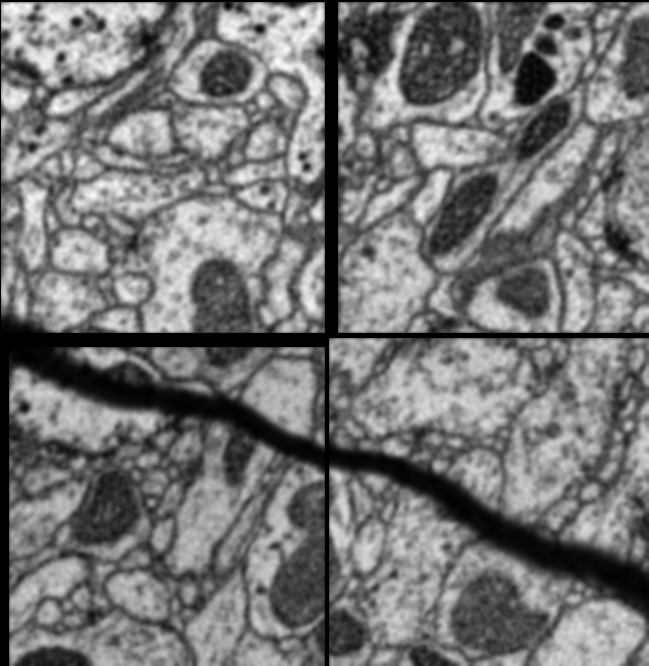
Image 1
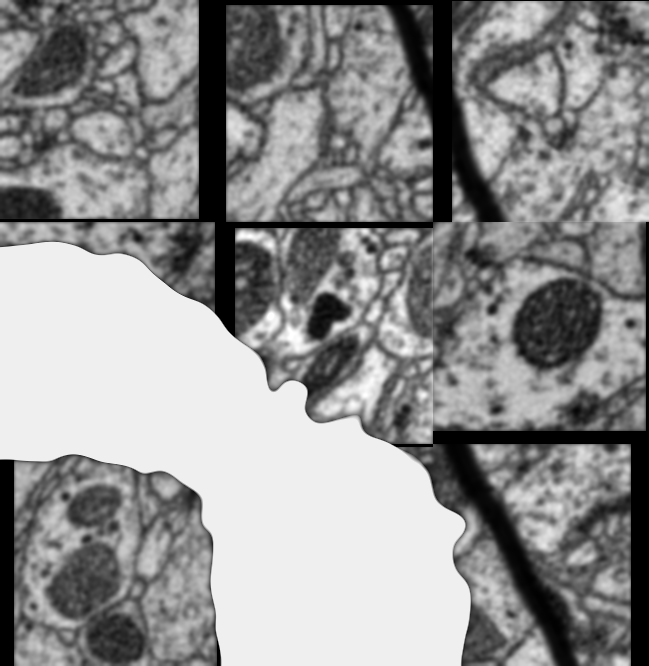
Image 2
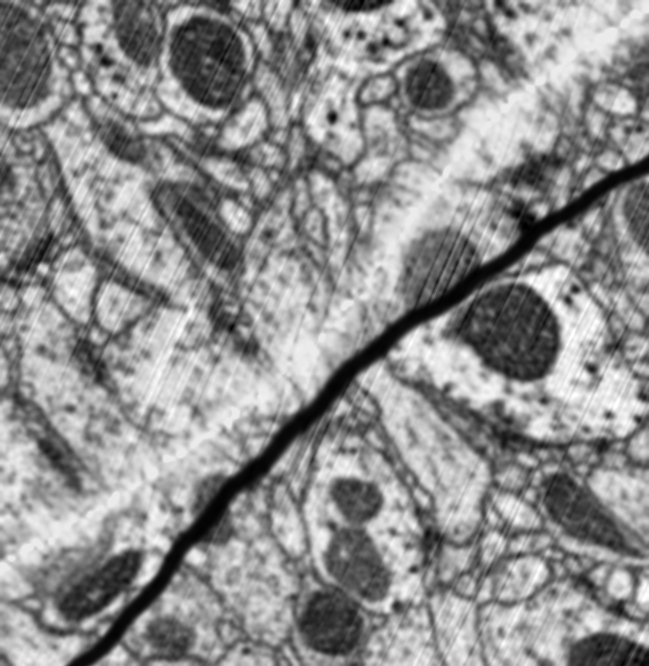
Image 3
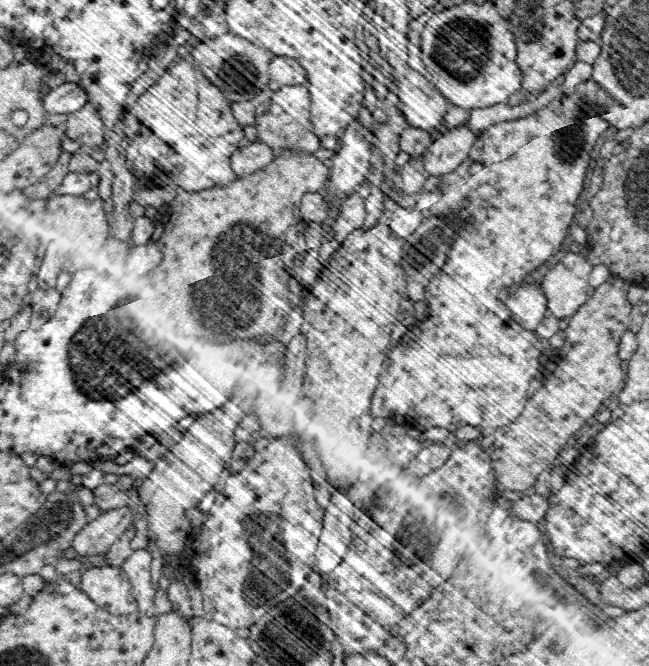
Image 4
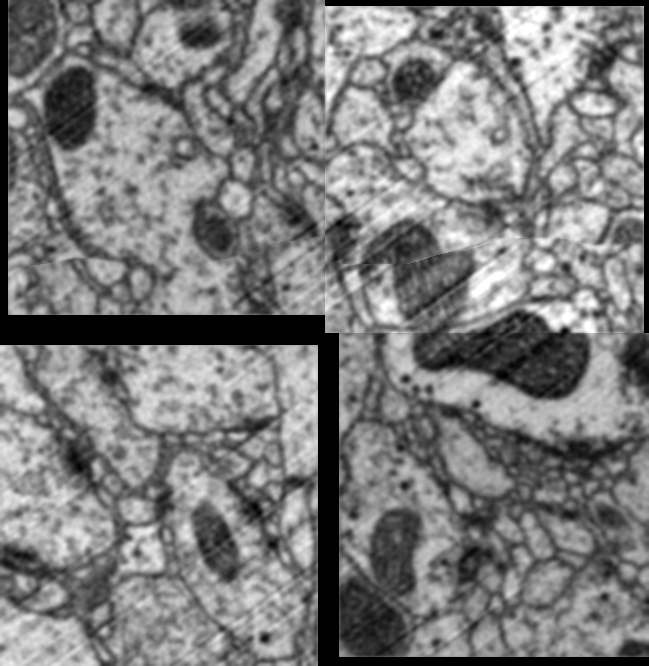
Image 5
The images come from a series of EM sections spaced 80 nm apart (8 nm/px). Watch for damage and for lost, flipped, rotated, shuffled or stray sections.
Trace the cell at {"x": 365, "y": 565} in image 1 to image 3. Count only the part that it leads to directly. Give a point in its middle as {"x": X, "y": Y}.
{"x": 286, "y": 520}

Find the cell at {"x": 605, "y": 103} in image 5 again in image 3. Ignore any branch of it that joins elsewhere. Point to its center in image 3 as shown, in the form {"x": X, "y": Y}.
{"x": 614, "y": 99}

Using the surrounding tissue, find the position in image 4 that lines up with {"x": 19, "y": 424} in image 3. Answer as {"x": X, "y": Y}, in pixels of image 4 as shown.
{"x": 624, "y": 419}

